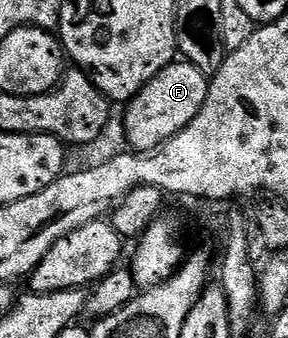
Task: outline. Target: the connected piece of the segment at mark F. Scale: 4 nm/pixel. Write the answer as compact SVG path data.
M183 62L167 64L137 96L127 101L124 136L133 152L154 152L182 129L190 126L206 102L210 80L194 66Z

